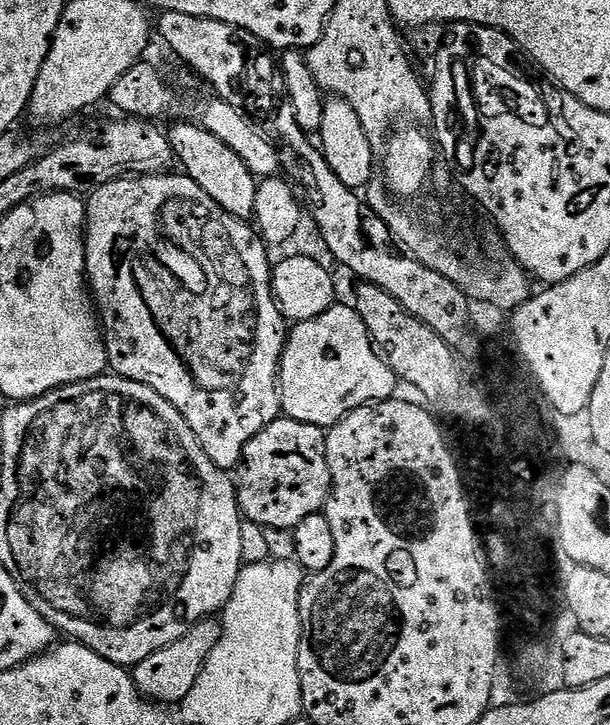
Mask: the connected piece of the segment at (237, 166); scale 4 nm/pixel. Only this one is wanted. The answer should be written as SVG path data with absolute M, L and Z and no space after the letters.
M177 119L173 123L177 124L166 132L179 167L184 167L181 168L183 175L198 182L198 186L202 186L202 190L206 190L206 194L210 194L210 198L214 198L214 202L218 202L218 206L226 210L226 214L237 216L242 221L254 217L258 178L250 170L250 166L246 166L246 162L242 162L242 158L238 158L238 154L234 154L234 150L230 150L226 142L222 142L222 138L210 134L210 130L206 130L203 123L191 124L184 119Z

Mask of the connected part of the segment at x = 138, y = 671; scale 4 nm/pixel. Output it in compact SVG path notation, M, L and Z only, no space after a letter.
M209 618L198 621L185 636L178 638L178 642L170 642L162 646L162 650L150 654L150 658L135 664L136 685L148 699L155 700L161 706L179 705L180 701L186 698L186 694L194 690L194 682L198 682L198 674L202 674L202 666L210 650L218 646L219 637L219 619Z

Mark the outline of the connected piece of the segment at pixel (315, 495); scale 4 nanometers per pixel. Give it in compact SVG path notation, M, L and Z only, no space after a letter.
M277 418L270 426L266 426L257 434L252 441L244 447L244 459L240 461L238 469L238 483L236 484L236 501L240 503L240 510L245 521L259 524L261 528L290 528L295 529L298 522L302 522L302 518L310 518L317 515L323 509L324 505L328 503L328 495L332 492L332 475L330 474L330 466L326 458L326 446L324 445L324 437L326 435L325 429L307 424L306 422L298 422L297 420L290 420L287 418Z

